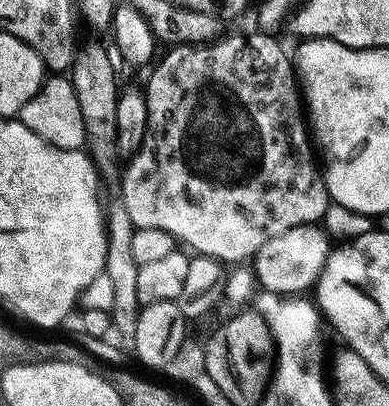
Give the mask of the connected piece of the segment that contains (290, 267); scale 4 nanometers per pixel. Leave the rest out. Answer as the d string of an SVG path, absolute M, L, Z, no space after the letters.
M322 224L293 227L273 239L269 239L269 243L265 243L259 248L253 259L258 284L268 293L306 294L323 274L325 263L332 252L332 238L328 236Z

